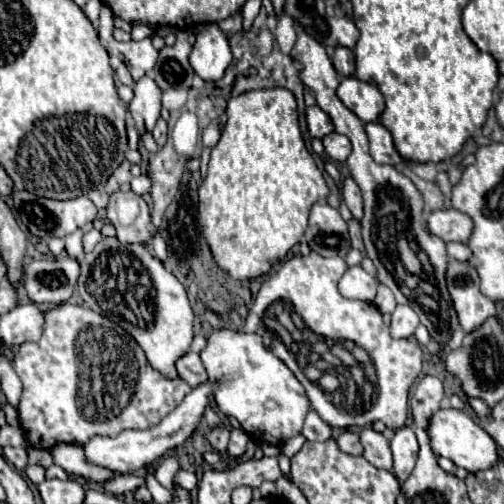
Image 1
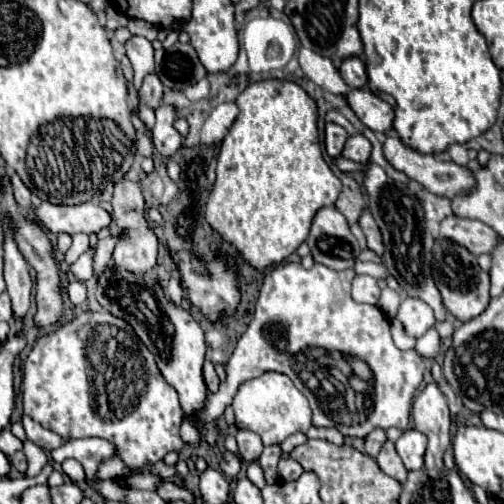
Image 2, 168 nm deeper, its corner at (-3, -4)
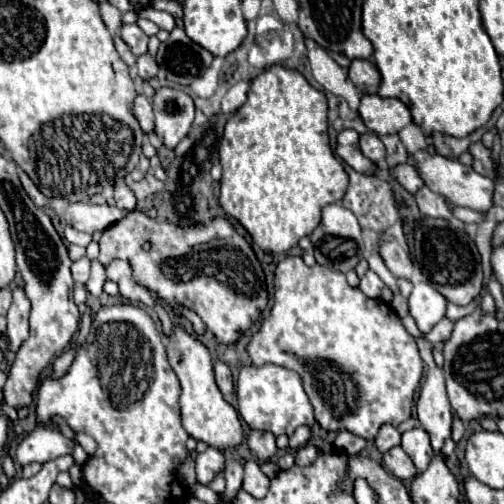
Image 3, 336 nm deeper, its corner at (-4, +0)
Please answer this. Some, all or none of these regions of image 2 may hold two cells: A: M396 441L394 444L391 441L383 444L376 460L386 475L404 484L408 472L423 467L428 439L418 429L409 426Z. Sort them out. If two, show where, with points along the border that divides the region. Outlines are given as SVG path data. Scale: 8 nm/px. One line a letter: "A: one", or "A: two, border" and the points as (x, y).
A: two, border (394, 444), (396, 453), (408, 471)

